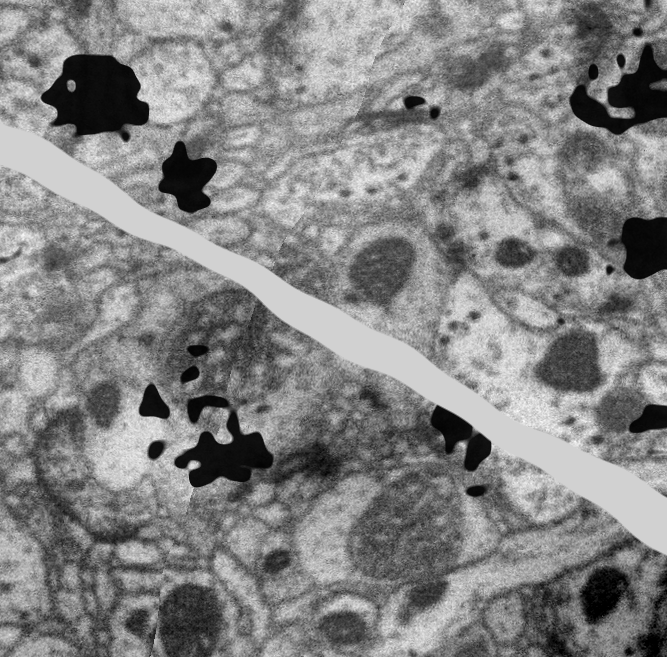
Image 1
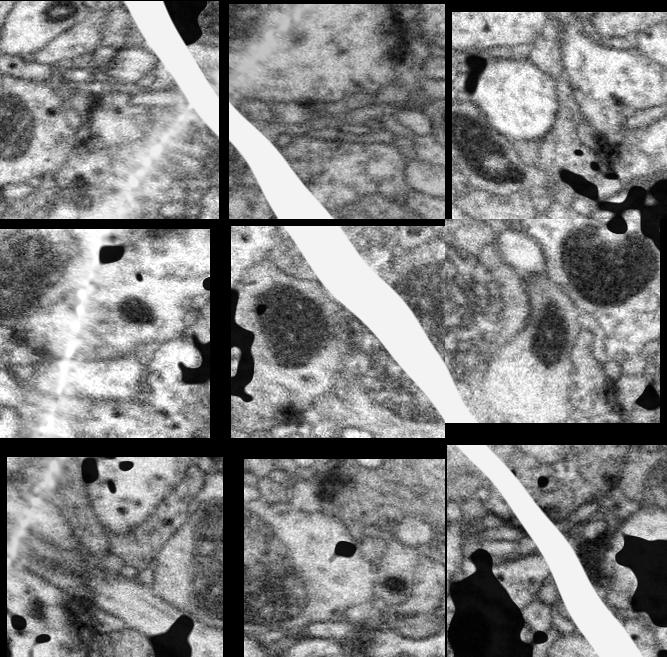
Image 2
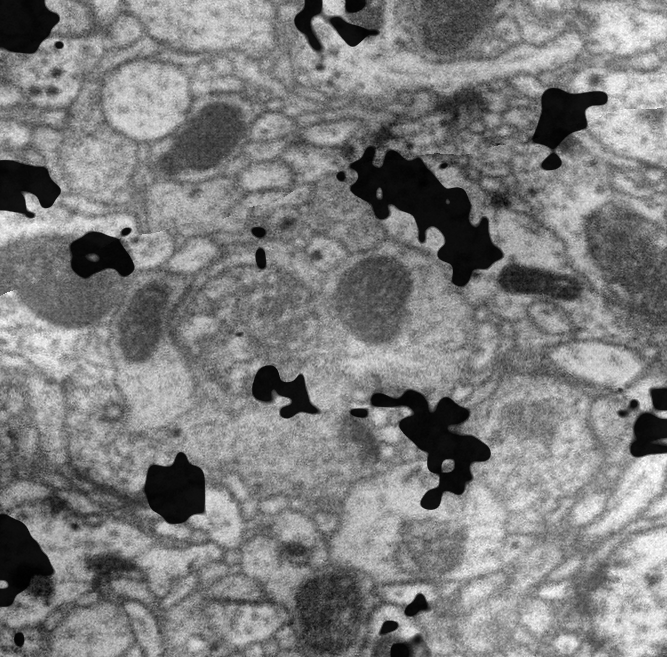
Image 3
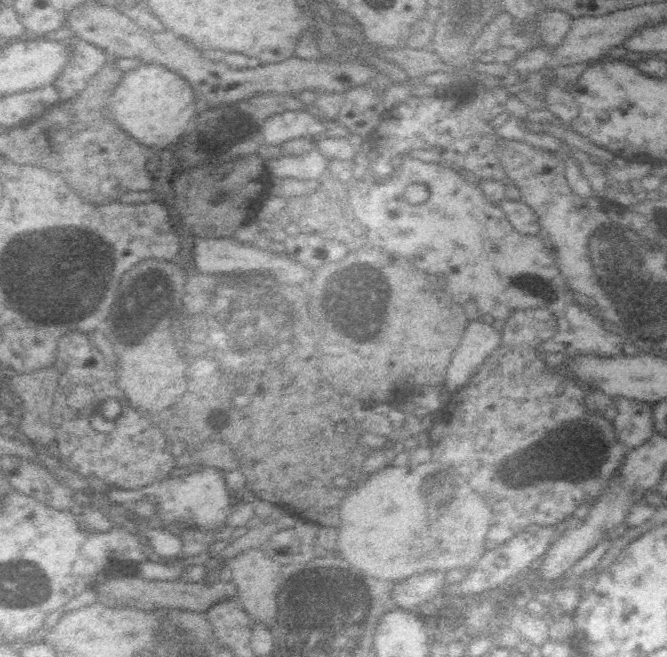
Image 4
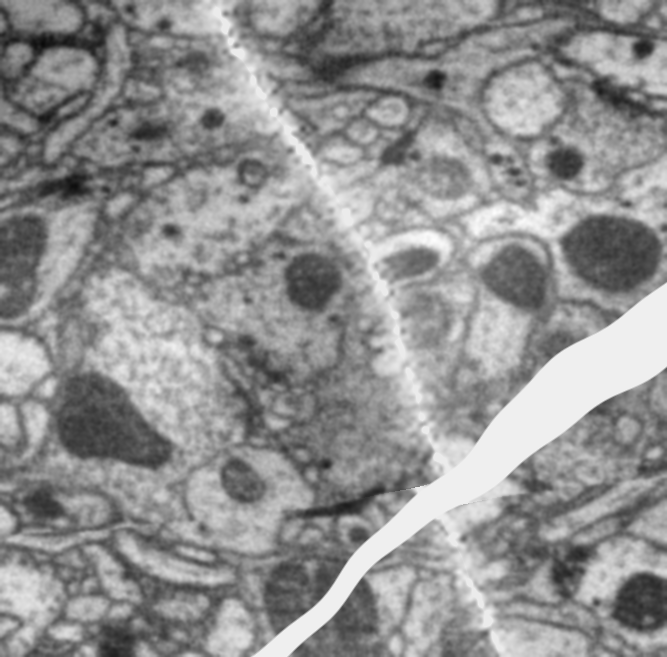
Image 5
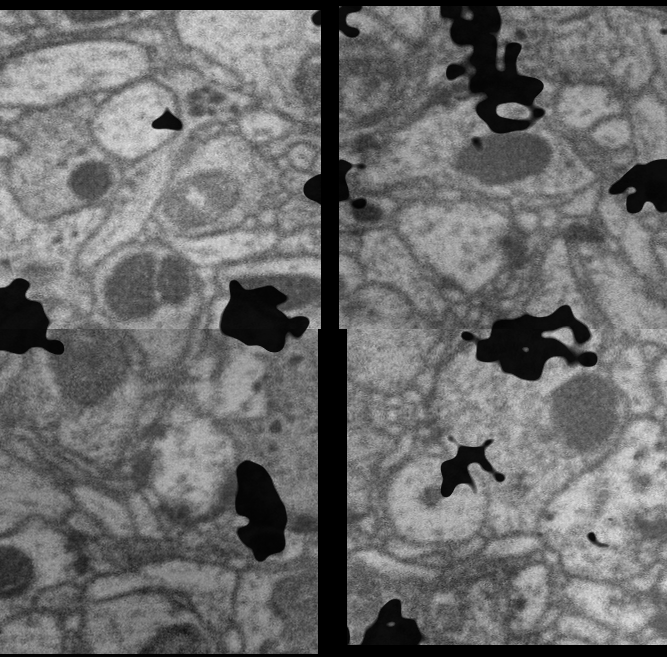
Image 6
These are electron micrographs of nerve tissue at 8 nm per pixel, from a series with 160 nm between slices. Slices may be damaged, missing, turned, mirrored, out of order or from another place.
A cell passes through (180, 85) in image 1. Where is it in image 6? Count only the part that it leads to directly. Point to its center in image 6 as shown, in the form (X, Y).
(136, 121)

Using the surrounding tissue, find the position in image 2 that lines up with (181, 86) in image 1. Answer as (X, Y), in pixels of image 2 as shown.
(498, 91)

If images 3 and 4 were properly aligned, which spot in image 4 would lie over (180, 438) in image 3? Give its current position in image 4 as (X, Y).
(168, 441)

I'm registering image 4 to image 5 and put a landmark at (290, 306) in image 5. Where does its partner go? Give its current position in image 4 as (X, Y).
(377, 326)

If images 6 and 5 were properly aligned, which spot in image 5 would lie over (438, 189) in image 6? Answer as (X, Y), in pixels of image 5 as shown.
(236, 165)

